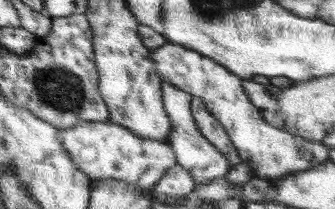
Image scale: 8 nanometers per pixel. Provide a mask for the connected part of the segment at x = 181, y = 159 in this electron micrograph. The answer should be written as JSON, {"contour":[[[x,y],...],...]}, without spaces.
{"contour":[[[162,82],[161,88],[163,104],[171,119],[171,132],[166,141],[173,147],[177,165],[189,172],[197,186],[224,178],[230,170],[229,160],[199,132],[191,112],[190,104],[193,96],[169,83]]]}

